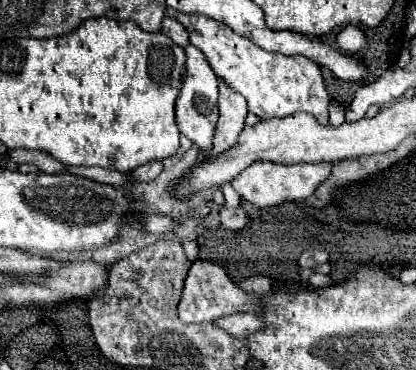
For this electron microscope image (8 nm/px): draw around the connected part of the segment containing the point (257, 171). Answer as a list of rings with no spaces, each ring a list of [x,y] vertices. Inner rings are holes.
[[[254,162],[250,164],[238,178],[234,178],[230,184],[240,194],[242,200],[254,204],[256,208],[270,208],[280,206],[284,202],[294,200],[306,200],[314,188],[326,180],[330,174],[330,164],[274,164],[274,162]]]

